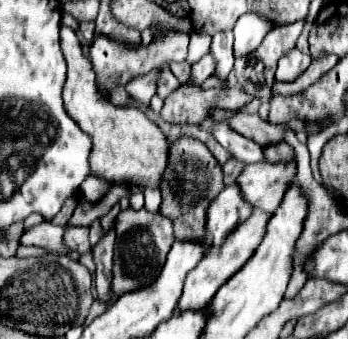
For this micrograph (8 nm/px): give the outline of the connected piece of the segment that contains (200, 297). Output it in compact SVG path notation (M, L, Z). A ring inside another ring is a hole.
M255 209L251 213L251 217L247 221L243 221L239 227L235 227L235 231L223 241L221 247L211 247L207 251L207 255L199 261L199 265L187 275L185 279L185 289L183 289L183 297L179 301L179 311L187 311L187 309L199 309L199 307L205 307L213 295L219 291L219 287L229 279L233 277L247 261L249 257L255 253L255 249L261 245L263 237L265 237L265 227L269 223L271 215L261 211L261 209Z

